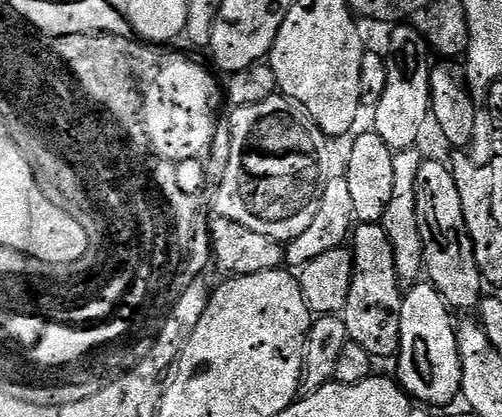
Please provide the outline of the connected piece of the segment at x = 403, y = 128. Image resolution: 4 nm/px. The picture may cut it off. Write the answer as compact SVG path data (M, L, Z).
M402 22L390 36L390 48L394 51L394 64L392 60L392 71L386 77L386 88L382 91L382 96L373 105L374 124L373 131L377 132L380 138L390 148L401 150L403 148L415 147L419 137L419 127L424 118L428 118L432 113L430 110L430 70L432 67L432 49L426 42L426 37L421 31L409 28L409 23Z

